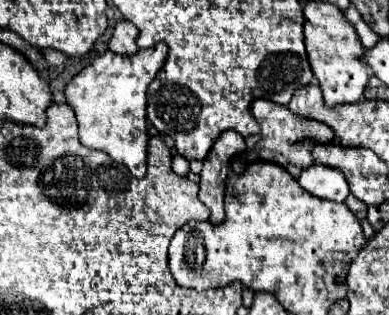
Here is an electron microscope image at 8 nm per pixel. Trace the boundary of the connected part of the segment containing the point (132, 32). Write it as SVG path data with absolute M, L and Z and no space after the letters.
M121 20L113 30L113 36L109 40L109 50L115 54L135 54L139 50L135 38L137 38L137 28L131 22Z

